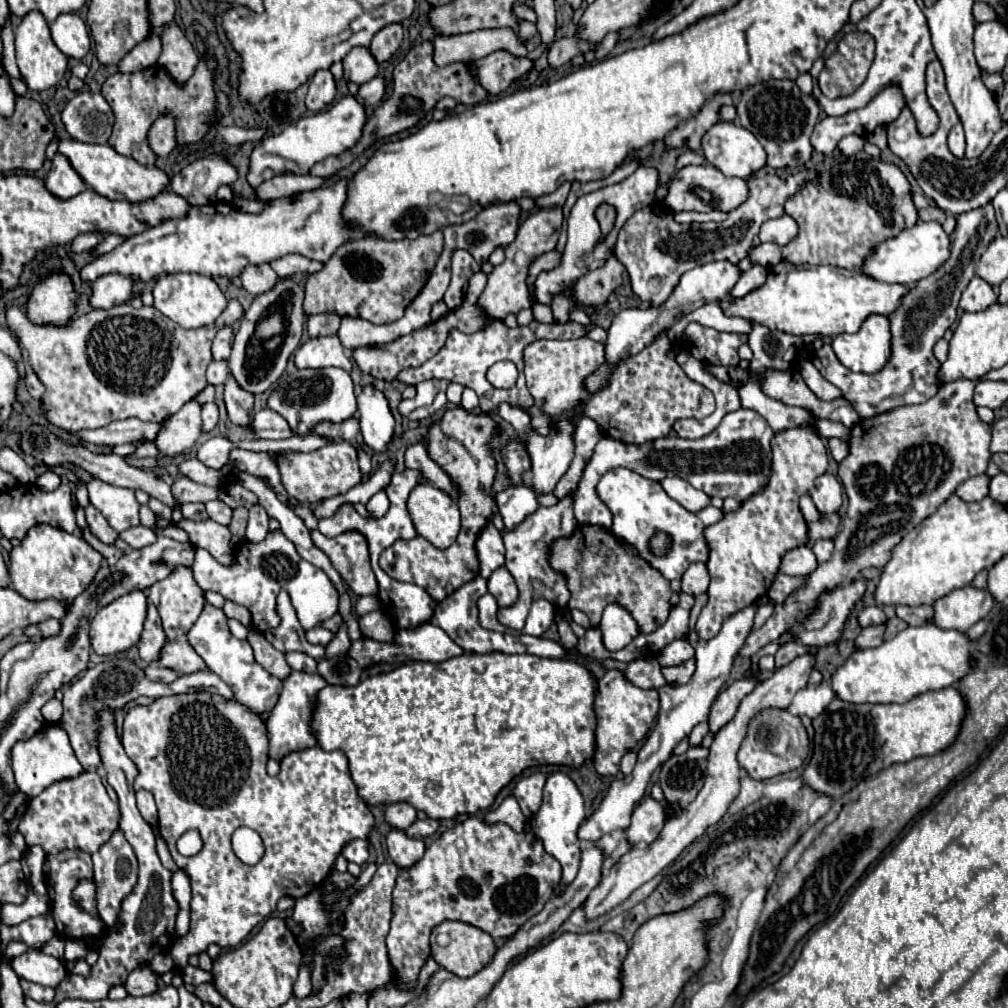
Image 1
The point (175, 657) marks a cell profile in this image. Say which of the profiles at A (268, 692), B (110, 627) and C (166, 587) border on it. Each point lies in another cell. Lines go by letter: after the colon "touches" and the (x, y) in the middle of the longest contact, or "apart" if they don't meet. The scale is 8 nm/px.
A: touches (196, 652)
B: apart
C: touches (176, 638)

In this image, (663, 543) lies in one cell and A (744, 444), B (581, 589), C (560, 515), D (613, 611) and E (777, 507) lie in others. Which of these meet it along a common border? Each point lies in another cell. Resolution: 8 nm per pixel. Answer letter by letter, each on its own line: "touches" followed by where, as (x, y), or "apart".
A: touches (606, 472)
B: touches (638, 556)
C: apart
D: apart
E: touches (706, 538)

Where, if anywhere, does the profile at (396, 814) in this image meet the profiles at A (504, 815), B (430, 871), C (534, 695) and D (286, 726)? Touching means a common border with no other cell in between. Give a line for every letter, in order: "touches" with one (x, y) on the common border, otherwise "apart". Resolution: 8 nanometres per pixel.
A: apart
B: apart
C: touches (403, 801)
D: apart

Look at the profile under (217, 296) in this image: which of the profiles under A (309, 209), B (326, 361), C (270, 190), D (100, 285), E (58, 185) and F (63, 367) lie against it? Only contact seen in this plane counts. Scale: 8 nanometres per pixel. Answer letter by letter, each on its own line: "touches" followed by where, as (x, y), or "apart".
A: touches (183, 272)
B: apart
C: apart
D: apart
E: apart
F: touches (189, 328)

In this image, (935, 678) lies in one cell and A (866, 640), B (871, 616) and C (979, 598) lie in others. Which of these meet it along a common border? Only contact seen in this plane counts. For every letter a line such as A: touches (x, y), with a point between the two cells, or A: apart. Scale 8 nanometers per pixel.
A: touches (869, 647)
B: apart
C: touches (947, 629)

